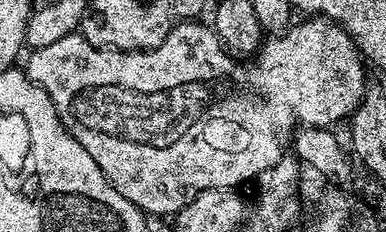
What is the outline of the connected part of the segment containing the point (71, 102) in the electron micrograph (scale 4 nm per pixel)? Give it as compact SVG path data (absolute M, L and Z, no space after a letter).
M307 16L302 20L304 22L296 21L290 25L286 33L268 37L260 45L253 60L246 64L232 58L223 49L219 43L219 35L210 25L202 26L202 21L199 20L183 20L172 25L169 36L165 36L165 40L161 40L161 44L152 50L100 48L86 42L83 35L78 32L61 36L61 40L56 40L53 44L45 44L45 48L31 50L28 53L25 73L28 80L36 82L47 93L61 124L74 136L77 144L81 144L81 148L85 148L85 152L93 156L93 160L97 162L97 168L101 168L109 184L113 184L113 188L117 188L117 192L121 192L125 200L132 202L147 216L174 216L181 208L185 208L185 204L189 204L189 200L193 200L201 192L209 188L230 190L242 187L242 182L250 183L258 178L261 172L265 172L279 162L285 156L283 145L286 142L288 145L292 137L291 125L294 122L300 122L300 127L303 128L331 128L334 127L334 122L339 122L342 118L343 121L350 119L361 104L363 94L369 89L369 82L367 82L366 72L363 71L365 59L355 46L355 41L336 22L330 22L328 18Z

